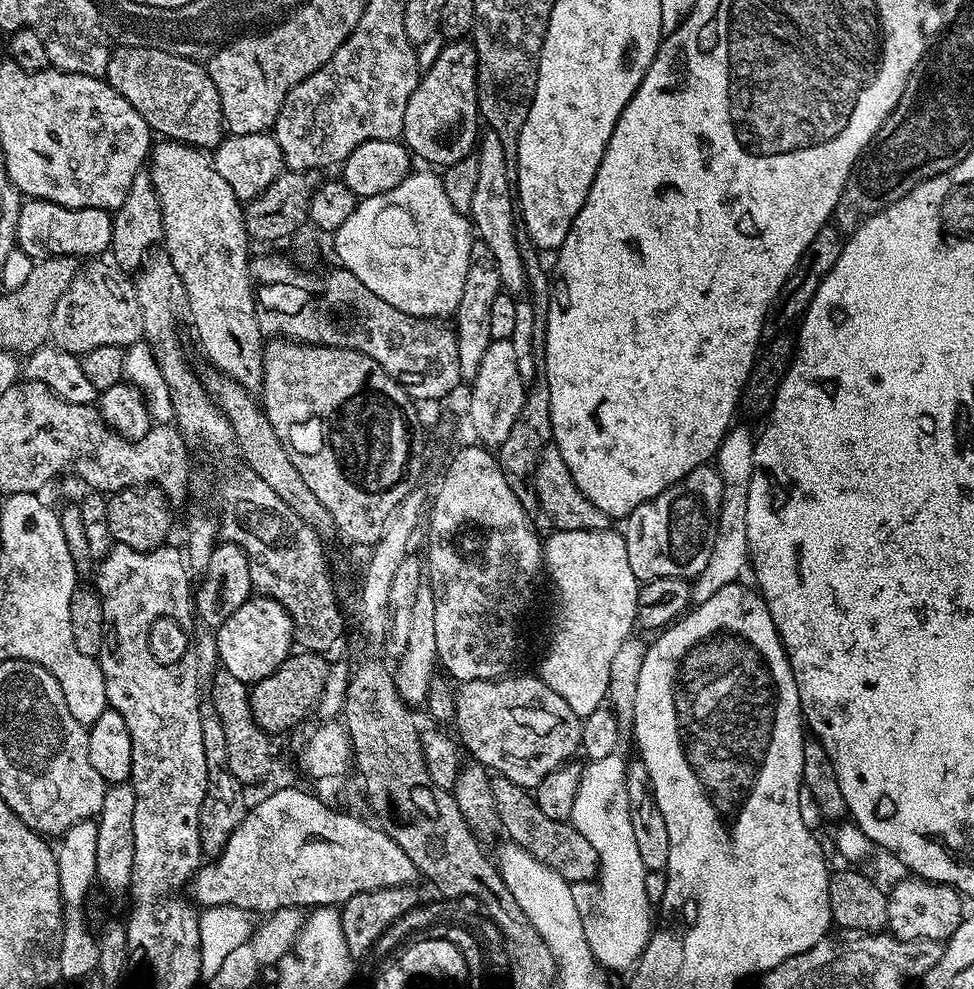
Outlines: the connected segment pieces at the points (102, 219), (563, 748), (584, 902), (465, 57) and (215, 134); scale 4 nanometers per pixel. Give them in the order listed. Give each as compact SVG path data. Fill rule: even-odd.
M31 198L25 199L21 206L21 213L18 216L17 238L16 243L19 248L25 252L26 255L31 256L33 261L39 262L45 260L47 256L75 256L83 258L83 256L92 256L88 258L96 258L99 252L107 253L112 246L112 218L113 213L103 208L67 208L66 206L58 206L49 200L33 200Z
M505 675L499 680L465 680L455 689L455 735L466 752L468 747L468 752L472 755L469 757L475 763L483 764L497 777L534 790L540 785L542 778L546 778L546 774L550 774L562 764L569 763L575 757L572 755L581 747L582 720L574 714L574 710L570 710L570 706L566 706L566 698L562 698L562 694L554 694L554 690L550 690L550 686L546 686L546 682L541 680L539 675L512 675Z
M620 750L606 754L606 758L588 760L580 773L578 798L574 798L570 821L580 831L582 838L594 846L600 859L600 888L588 888L592 886L584 882L573 883L574 906L578 906L578 918L582 918L582 930L586 932L592 957L601 968L613 973L623 968L631 969L639 961L654 931L653 909L644 889L646 869L638 855L638 842L634 842L634 829L630 826L627 769L628 760Z
M468 38L447 41L445 48L432 60L432 65L423 69L420 81L416 84L410 102L406 102L406 118L402 133L403 143L417 161L425 160L425 165L447 166L462 158L473 155L478 144L478 109L476 106L476 45Z
M120 46L117 49L108 58L108 84L142 114L153 133L201 150L219 146L222 139L220 99L203 63L157 48Z

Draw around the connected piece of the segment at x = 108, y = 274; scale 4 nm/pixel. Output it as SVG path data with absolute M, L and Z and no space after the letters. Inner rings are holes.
M100 262L89 263L92 265L85 272L84 269L77 271L76 277L54 306L50 340L63 351L83 354L100 346L129 346L143 337L144 323L135 283L125 278L121 269L111 263L96 263Z

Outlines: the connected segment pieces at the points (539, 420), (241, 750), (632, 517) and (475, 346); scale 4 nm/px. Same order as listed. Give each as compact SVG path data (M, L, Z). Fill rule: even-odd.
M543 374L537 375L536 379L527 385L522 402L522 410L518 410L518 418L514 418L514 427L510 434L506 434L506 442L498 445L498 459L500 469L518 502L526 510L526 514L532 520L532 525L537 533L547 534L553 531L550 518L540 509L540 503L532 489L532 478L536 471L536 464L540 461L542 450L549 447L552 440L552 415L550 414L550 386L548 379Z
M217 667L216 672L210 678L212 684L212 696L210 703L222 722L222 730L226 730L226 754L230 762L230 774L238 778L245 786L256 784L272 768L272 744L269 733L264 732L254 718L250 710L248 694L249 685L243 684L234 674L226 669Z
M711 463L698 466L686 474L674 486L670 486L653 500L648 500L642 506L635 508L623 521L622 535L626 542L626 558L630 558L630 570L634 570L637 580L653 580L654 578L695 578L706 566L710 559L714 538L716 537L716 523L718 510L722 506L722 478L718 470Z
M482 242L473 243L470 250L470 266L466 270L466 286L462 286L462 298L454 313L461 381L472 381L478 374L478 366L482 366L482 358L494 339L490 328L491 307L494 298L501 295L502 285L498 278L498 266L494 262L494 254L490 254L490 246Z

